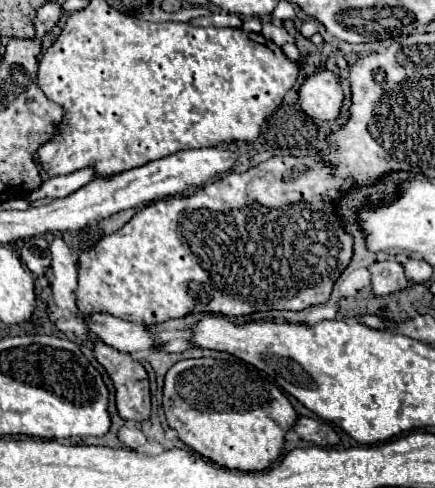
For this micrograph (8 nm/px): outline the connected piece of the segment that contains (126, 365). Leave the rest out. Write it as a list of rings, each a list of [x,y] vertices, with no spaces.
[[[87,335],[87,341],[93,343],[93,355],[95,359],[105,367],[107,375],[113,381],[115,387],[115,405],[117,405],[117,413],[121,419],[127,421],[147,421],[151,415],[151,391],[149,391],[149,375],[145,371],[145,367],[131,359],[131,355],[121,353],[121,351],[113,351],[113,347],[105,345],[101,339],[97,339],[95,335]]]

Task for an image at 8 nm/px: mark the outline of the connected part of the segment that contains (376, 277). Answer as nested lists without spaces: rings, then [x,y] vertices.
[[[397,261],[373,263],[369,267],[369,273],[371,273],[371,291],[377,297],[383,297],[407,287],[403,265]]]

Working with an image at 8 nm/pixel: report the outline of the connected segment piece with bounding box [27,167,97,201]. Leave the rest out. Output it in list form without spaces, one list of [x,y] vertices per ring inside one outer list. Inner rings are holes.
[[[85,167],[85,169],[79,169],[79,171],[69,173],[69,175],[51,177],[47,181],[43,181],[43,185],[37,191],[33,191],[27,199],[31,199],[31,201],[43,201],[43,199],[67,197],[67,195],[75,193],[79,187],[87,185],[89,181],[93,181],[95,177],[97,175],[95,175],[93,167]]]

